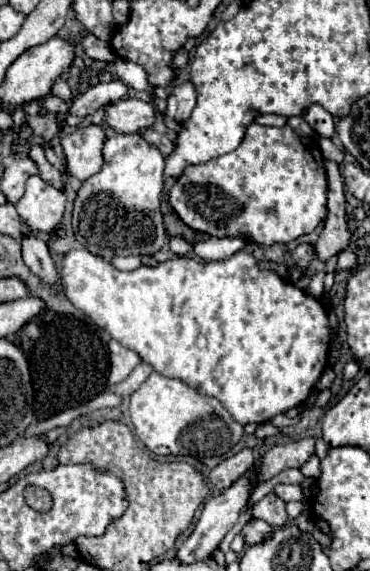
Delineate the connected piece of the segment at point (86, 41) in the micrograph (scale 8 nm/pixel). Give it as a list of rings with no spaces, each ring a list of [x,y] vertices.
[[[85,35],[83,41],[81,41],[85,53],[95,59],[95,61],[103,61],[103,63],[115,63],[117,61],[117,55],[113,53],[109,41],[99,41],[95,35]]]

